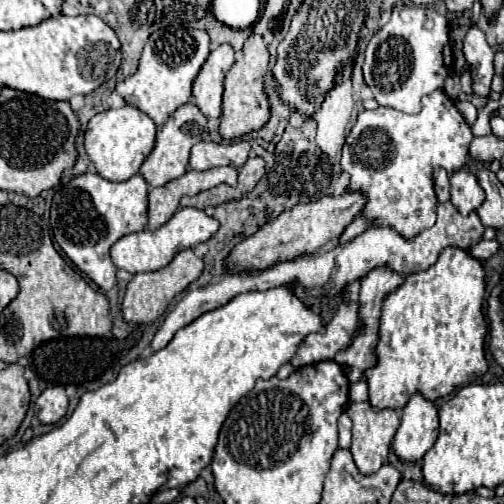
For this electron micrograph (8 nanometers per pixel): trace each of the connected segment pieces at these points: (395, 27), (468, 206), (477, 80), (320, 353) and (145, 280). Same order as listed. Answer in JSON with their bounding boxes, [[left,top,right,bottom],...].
[[363,7,453,113],[451,169,485,215],[463,25,493,95],[291,280,361,367],[121,249,203,323]]

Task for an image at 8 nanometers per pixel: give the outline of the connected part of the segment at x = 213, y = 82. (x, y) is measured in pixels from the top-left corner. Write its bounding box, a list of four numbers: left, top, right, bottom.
[193,45,235,119]

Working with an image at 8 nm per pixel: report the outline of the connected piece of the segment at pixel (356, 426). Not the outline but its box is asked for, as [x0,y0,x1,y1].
[347,403,399,475]

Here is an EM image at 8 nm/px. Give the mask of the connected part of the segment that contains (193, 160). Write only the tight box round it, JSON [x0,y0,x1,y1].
[189,141,251,171]

